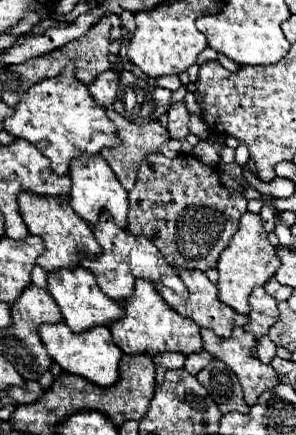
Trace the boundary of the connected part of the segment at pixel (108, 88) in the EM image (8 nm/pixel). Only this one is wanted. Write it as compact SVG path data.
M105 70L103 74L99 74L87 88L95 100L97 106L111 106L117 94L117 84L119 84L119 74L115 70Z

